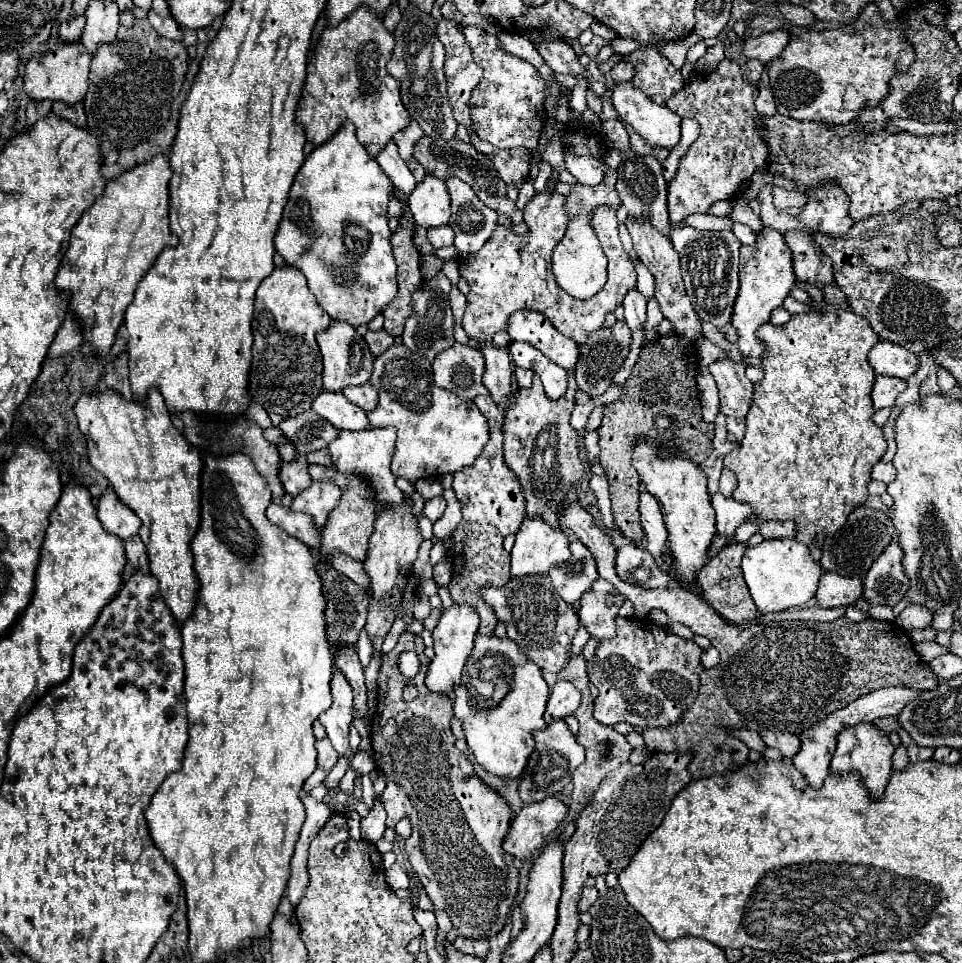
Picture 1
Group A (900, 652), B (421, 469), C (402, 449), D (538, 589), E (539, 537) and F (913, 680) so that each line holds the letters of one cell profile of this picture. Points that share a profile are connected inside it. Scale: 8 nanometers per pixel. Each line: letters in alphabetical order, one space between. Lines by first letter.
A F
B C
D
E

